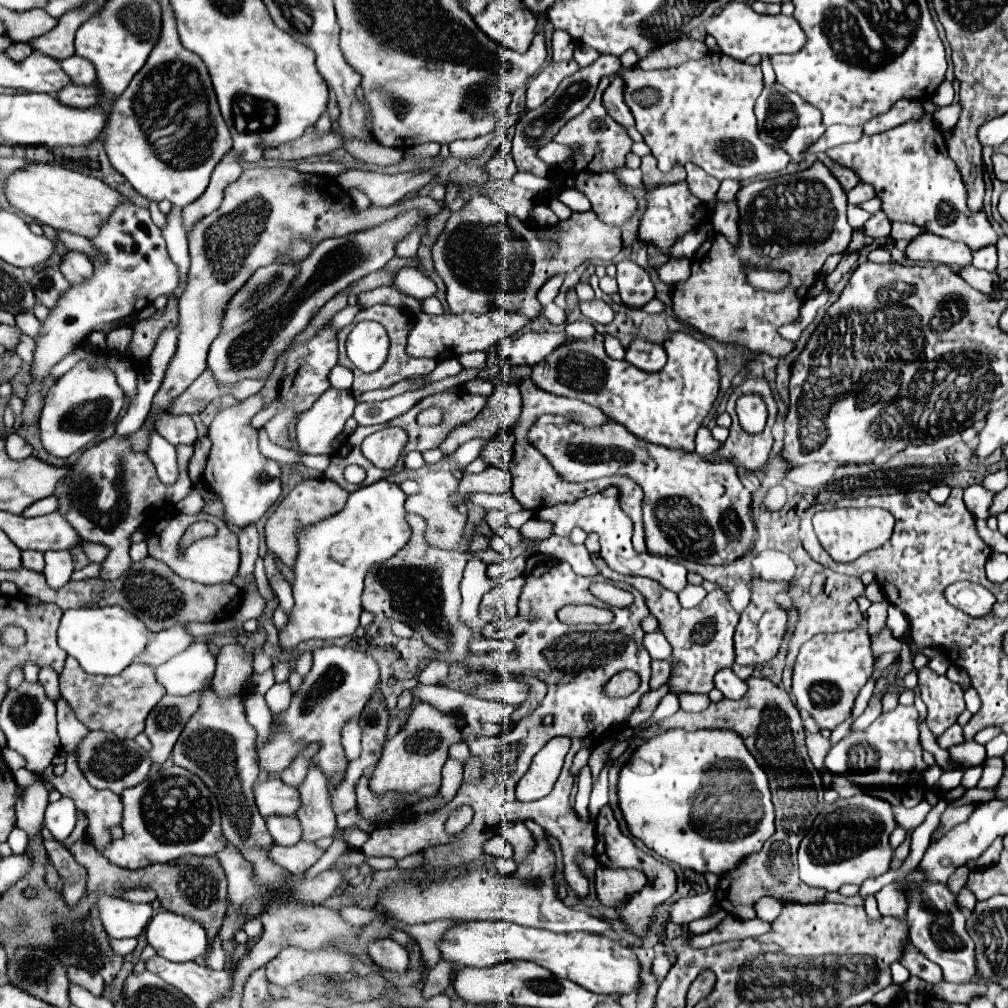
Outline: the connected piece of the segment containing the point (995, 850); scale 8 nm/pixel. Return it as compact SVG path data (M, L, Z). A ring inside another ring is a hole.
M996 839L996 841L986 849L986 853L984 853L982 857L970 861L968 867L970 867L970 869L982 869L982 867L988 867L988 865L992 865L992 863L996 863L996 861L1000 859L1000 853L1002 853L1002 839Z

